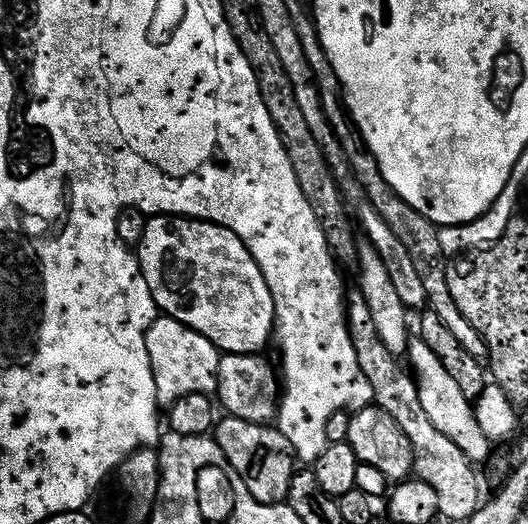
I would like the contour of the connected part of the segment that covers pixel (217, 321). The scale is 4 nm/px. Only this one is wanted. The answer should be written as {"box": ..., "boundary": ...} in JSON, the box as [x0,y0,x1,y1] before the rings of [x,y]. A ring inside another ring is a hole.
{"box":[135,215,277,354],"boundary":[[[153,215],[146,220],[143,239],[135,252],[158,310],[203,335],[203,339],[210,341],[222,354],[260,354],[261,348],[271,341],[277,319],[275,299],[271,299],[263,271],[259,271],[251,251],[247,251],[235,231],[210,221],[197,221],[194,217]]]}

